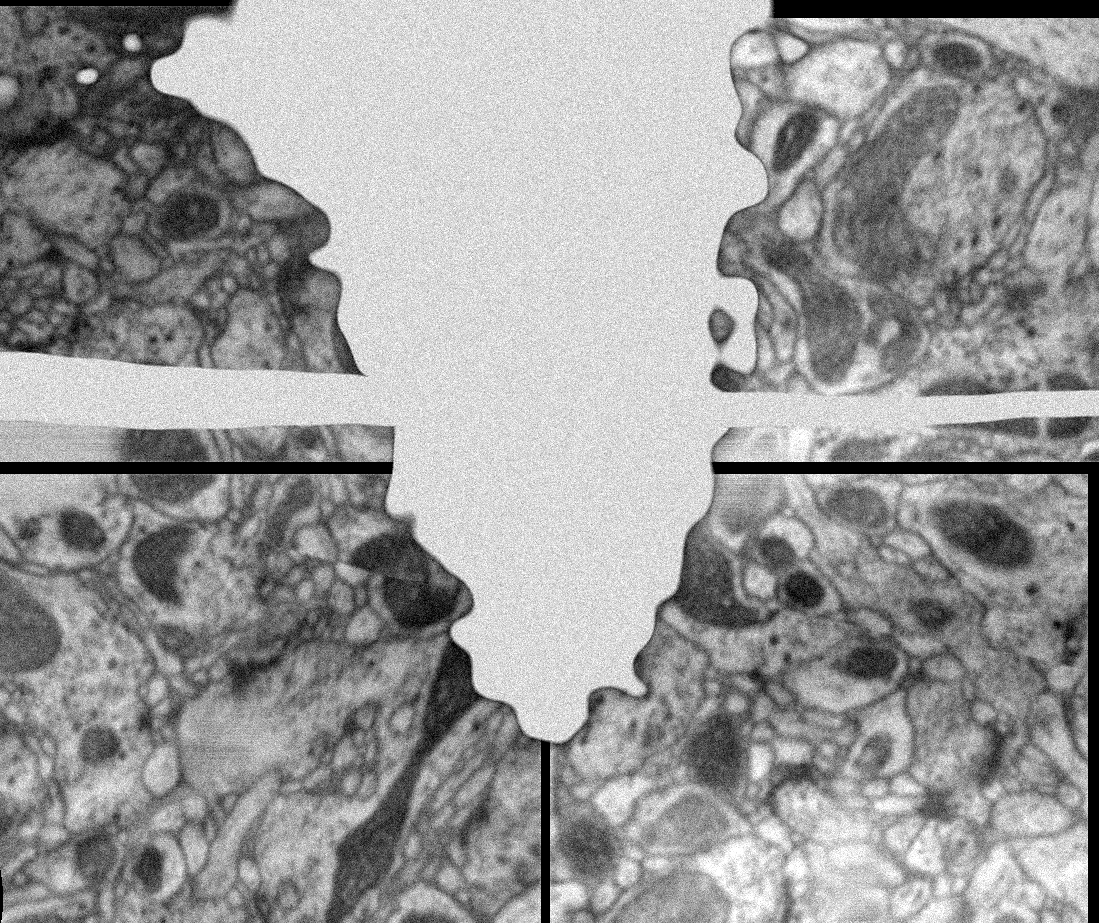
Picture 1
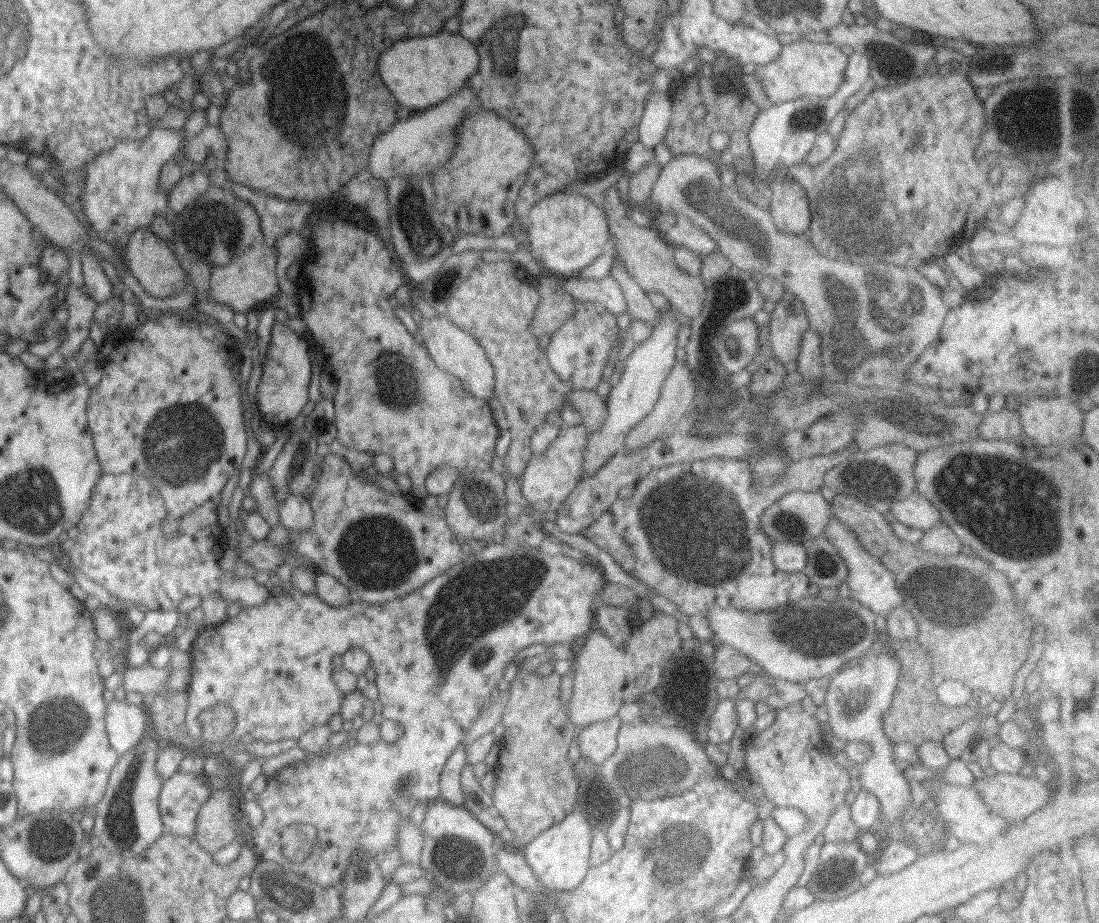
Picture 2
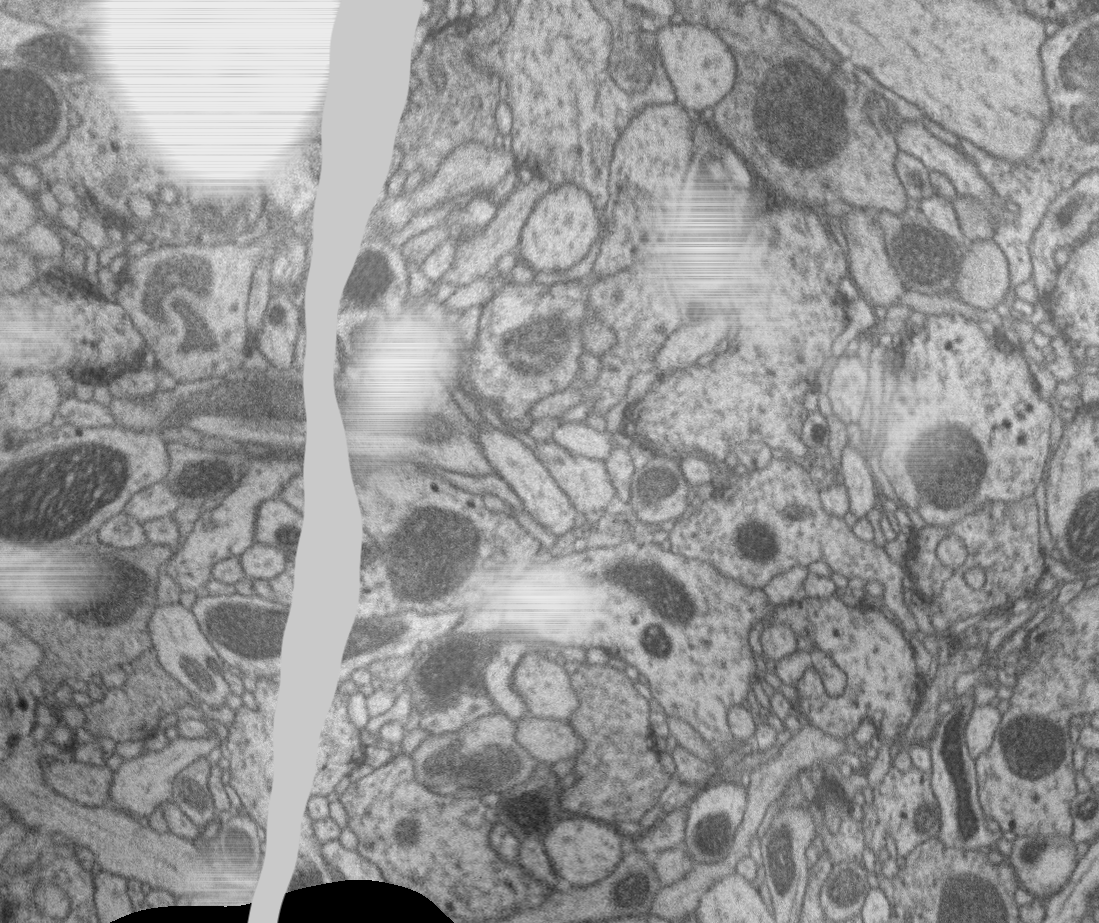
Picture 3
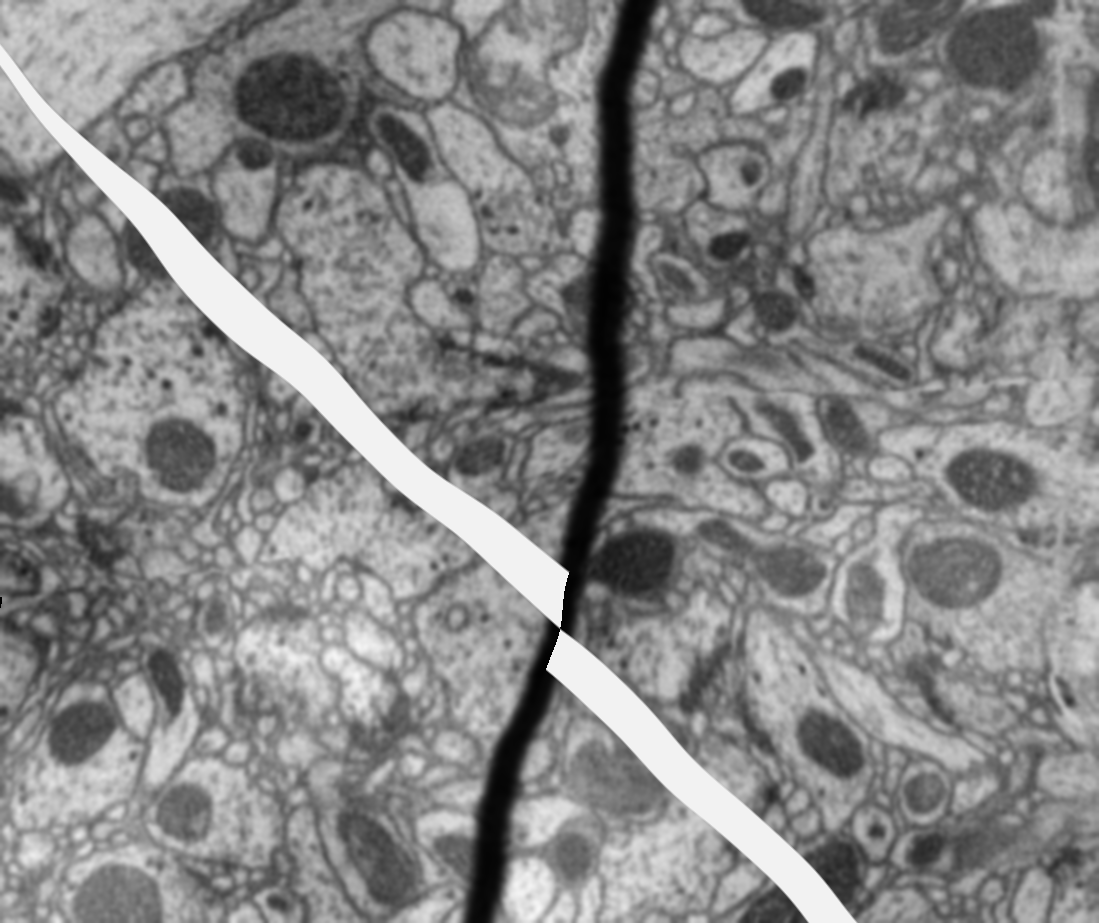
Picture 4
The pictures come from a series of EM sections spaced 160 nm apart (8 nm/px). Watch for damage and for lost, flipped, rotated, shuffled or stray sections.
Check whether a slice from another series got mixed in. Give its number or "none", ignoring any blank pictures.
none

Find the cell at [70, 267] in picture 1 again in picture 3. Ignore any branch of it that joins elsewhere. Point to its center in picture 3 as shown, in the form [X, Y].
[1067, 218]

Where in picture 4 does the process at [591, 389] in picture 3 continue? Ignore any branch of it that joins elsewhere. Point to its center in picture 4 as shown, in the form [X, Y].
[504, 303]

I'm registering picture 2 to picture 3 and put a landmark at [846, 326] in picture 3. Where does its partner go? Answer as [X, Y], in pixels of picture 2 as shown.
[284, 312]

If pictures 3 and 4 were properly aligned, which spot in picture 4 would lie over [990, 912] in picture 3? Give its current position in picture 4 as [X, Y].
[100, 904]

